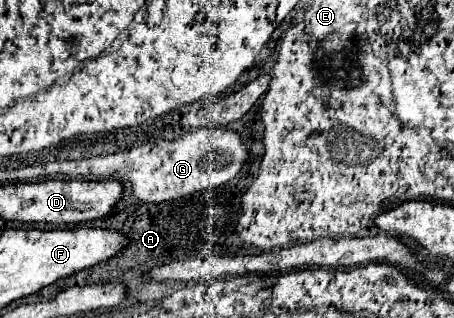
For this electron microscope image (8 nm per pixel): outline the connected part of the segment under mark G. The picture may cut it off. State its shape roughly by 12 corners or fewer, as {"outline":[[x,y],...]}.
{"outline":[[230,129],[96,157],[96,179],[162,203],[230,181],[246,161]]}

